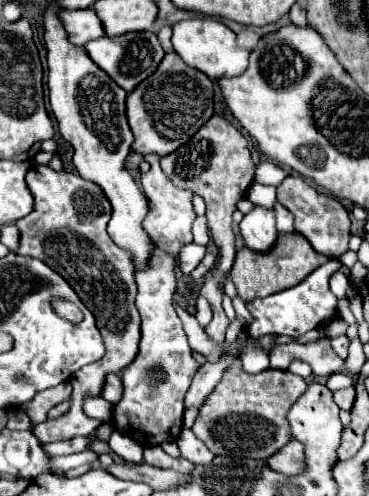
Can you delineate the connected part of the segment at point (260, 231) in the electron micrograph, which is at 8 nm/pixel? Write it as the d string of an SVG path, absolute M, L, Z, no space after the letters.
M255 205L239 223L241 237L245 245L253 251L267 251L275 243L277 229L275 229L275 215L271 209Z

